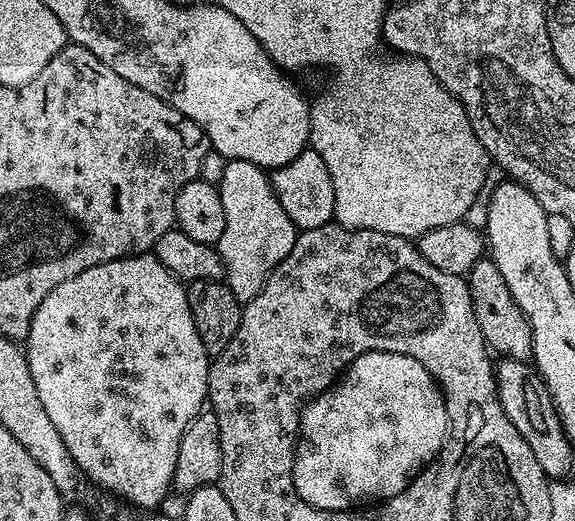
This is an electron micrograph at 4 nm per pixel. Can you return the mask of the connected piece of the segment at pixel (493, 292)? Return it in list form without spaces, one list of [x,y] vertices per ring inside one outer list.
[[[490,257],[480,258],[470,273],[466,275],[466,280],[471,293],[473,312],[477,316],[481,336],[487,341],[488,347],[503,358],[515,358],[518,362],[528,361],[533,354],[531,325],[527,314],[521,312],[513,292],[509,292],[509,288],[505,284],[505,276],[501,276],[497,264],[492,262]]]

